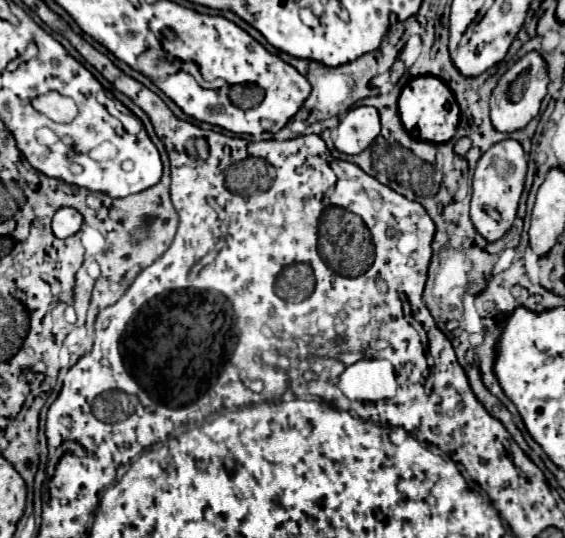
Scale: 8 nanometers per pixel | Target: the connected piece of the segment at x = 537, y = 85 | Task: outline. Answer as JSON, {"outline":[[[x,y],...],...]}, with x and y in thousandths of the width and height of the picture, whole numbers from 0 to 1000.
{"outline":[[[936,95],[919,113],[912,113],[894,132],[894,139],[883,147],[880,162],[869,173],[869,225],[873,225],[873,236],[880,243],[890,243],[890,247],[926,240],[954,210],[958,188],[968,173],[968,154],[972,154],[968,117],[965,117],[965,110],[958,106],[954,95]]]}

